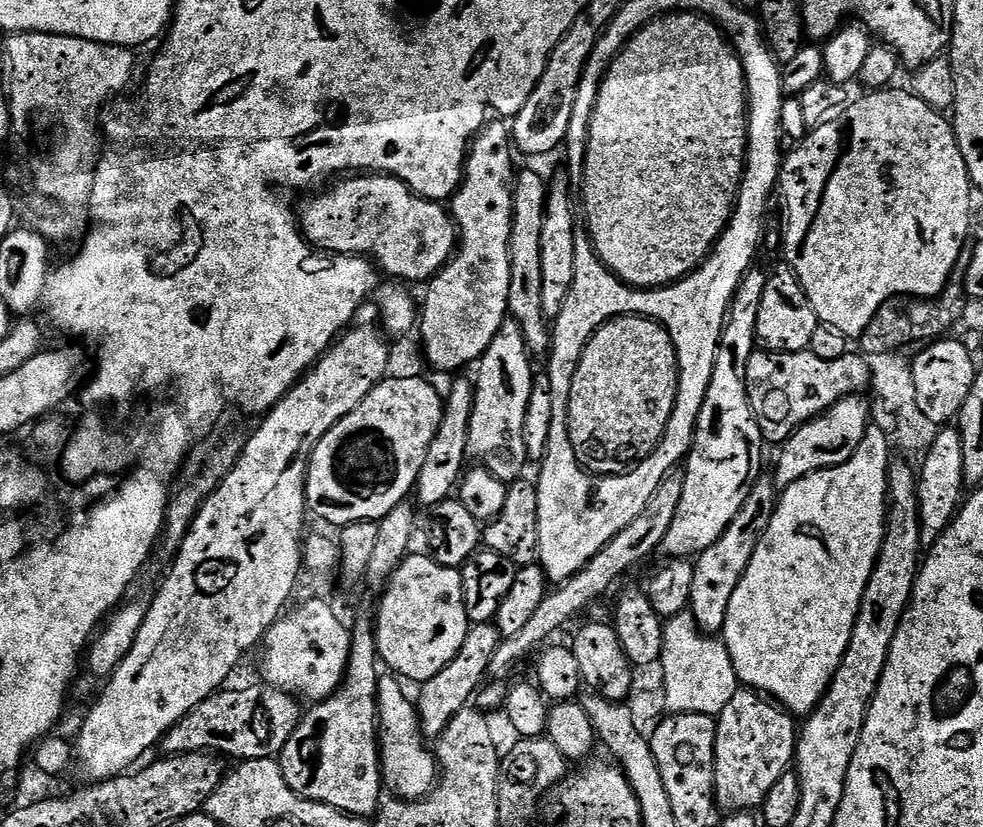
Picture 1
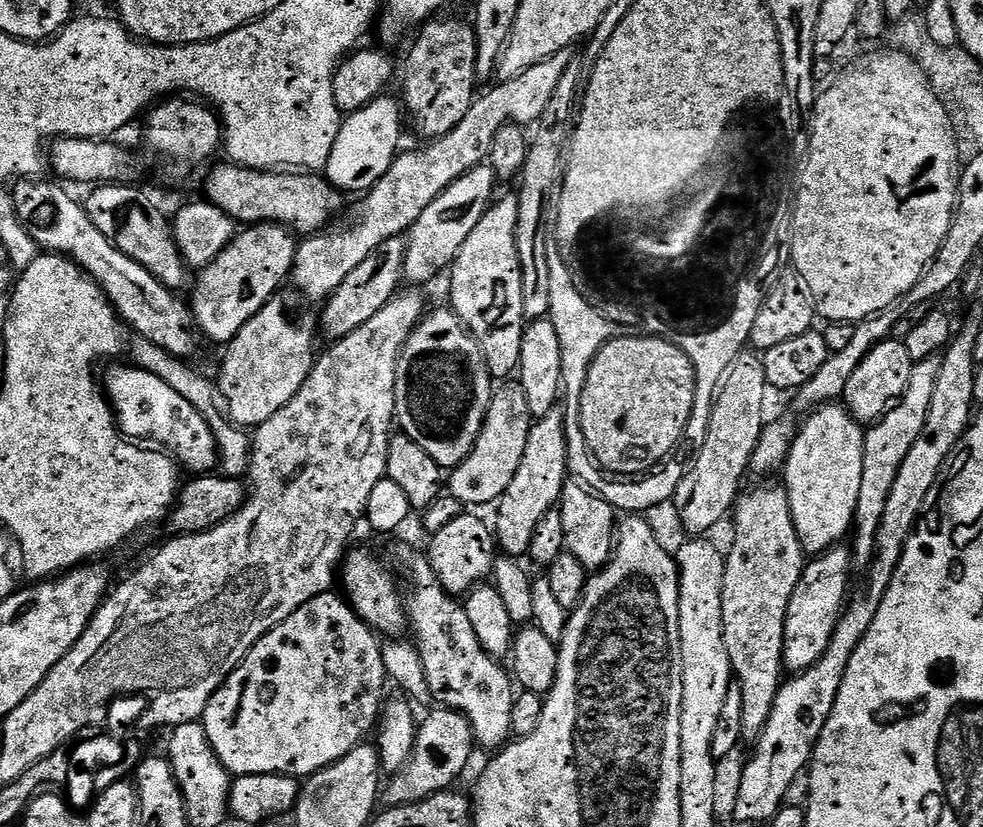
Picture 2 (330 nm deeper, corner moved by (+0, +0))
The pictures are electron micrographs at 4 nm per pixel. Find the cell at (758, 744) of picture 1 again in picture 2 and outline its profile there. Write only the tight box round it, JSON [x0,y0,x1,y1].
[784,547,854,674]

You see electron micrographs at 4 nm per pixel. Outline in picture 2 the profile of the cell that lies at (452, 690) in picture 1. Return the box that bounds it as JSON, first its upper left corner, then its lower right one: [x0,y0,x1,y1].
[494,406,568,558]

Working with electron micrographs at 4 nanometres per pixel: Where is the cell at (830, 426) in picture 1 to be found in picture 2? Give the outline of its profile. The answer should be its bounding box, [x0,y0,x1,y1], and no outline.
[842,338,913,426]

